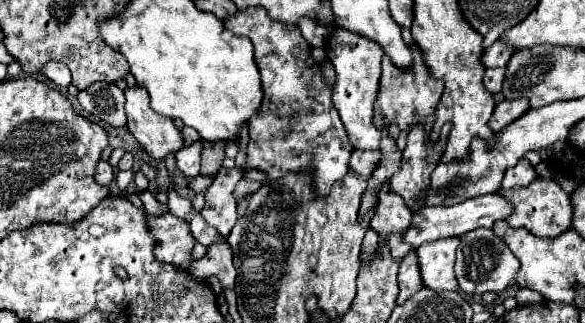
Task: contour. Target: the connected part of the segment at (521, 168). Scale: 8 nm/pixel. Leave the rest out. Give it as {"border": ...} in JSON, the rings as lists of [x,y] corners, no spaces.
{"border":[[[522,158],[522,160],[518,160],[518,164],[514,168],[506,170],[504,180],[502,180],[502,188],[508,190],[514,186],[528,186],[534,178],[536,178],[534,166],[526,158]]]}

